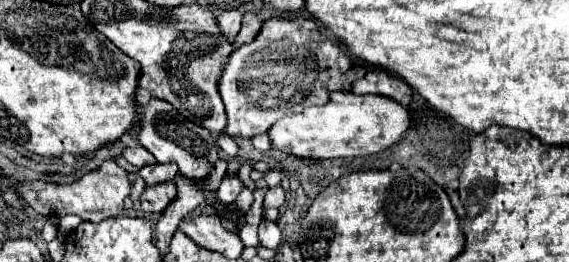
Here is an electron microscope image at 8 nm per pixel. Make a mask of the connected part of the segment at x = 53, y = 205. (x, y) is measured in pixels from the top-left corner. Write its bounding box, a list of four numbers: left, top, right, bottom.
[17,161,129,221]

